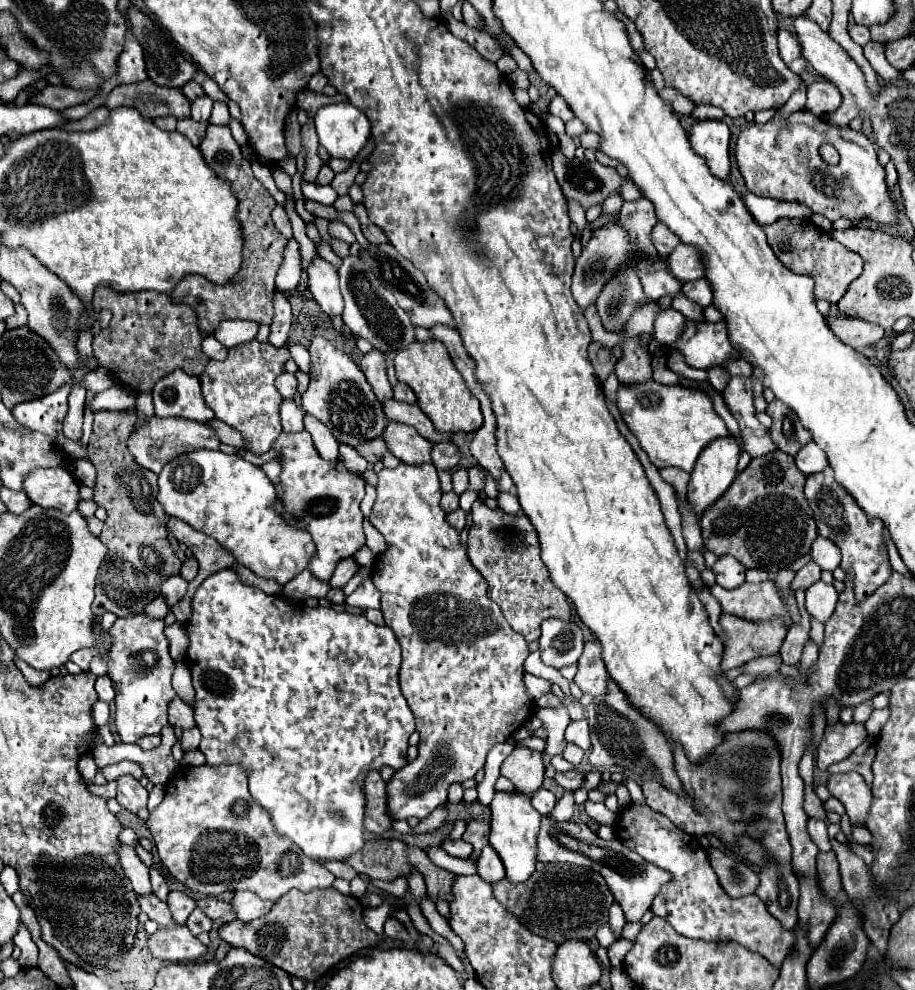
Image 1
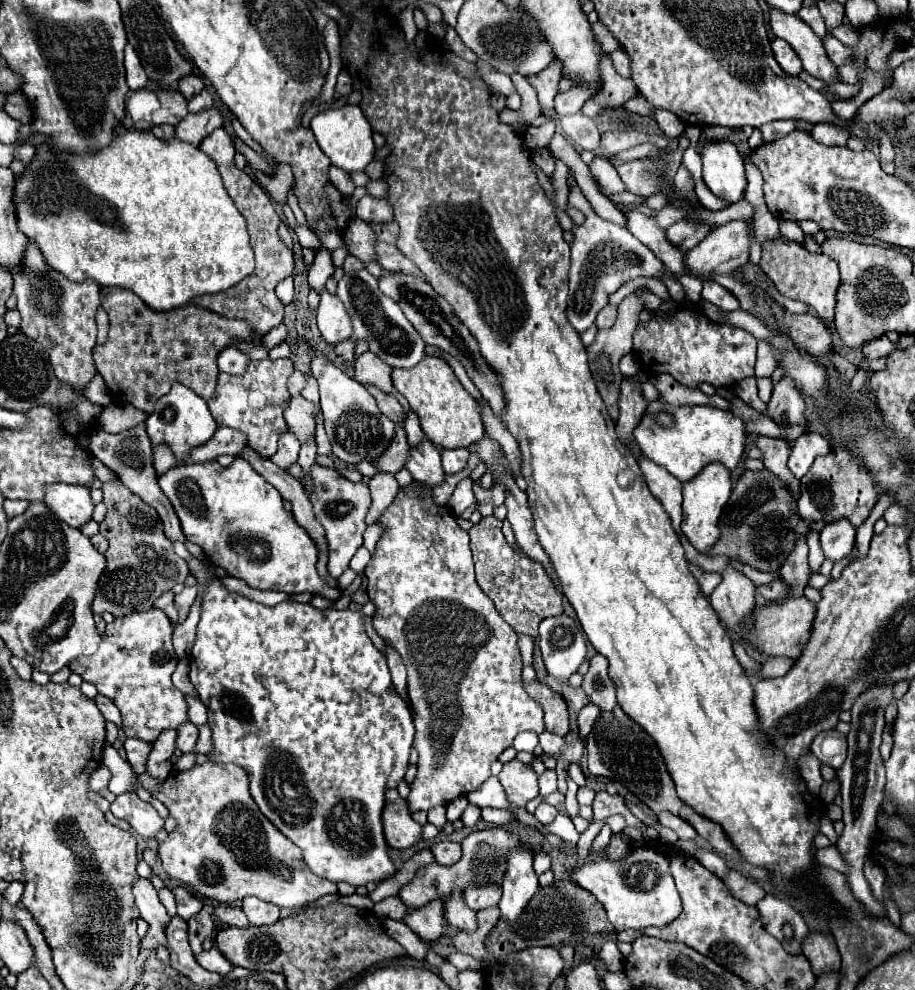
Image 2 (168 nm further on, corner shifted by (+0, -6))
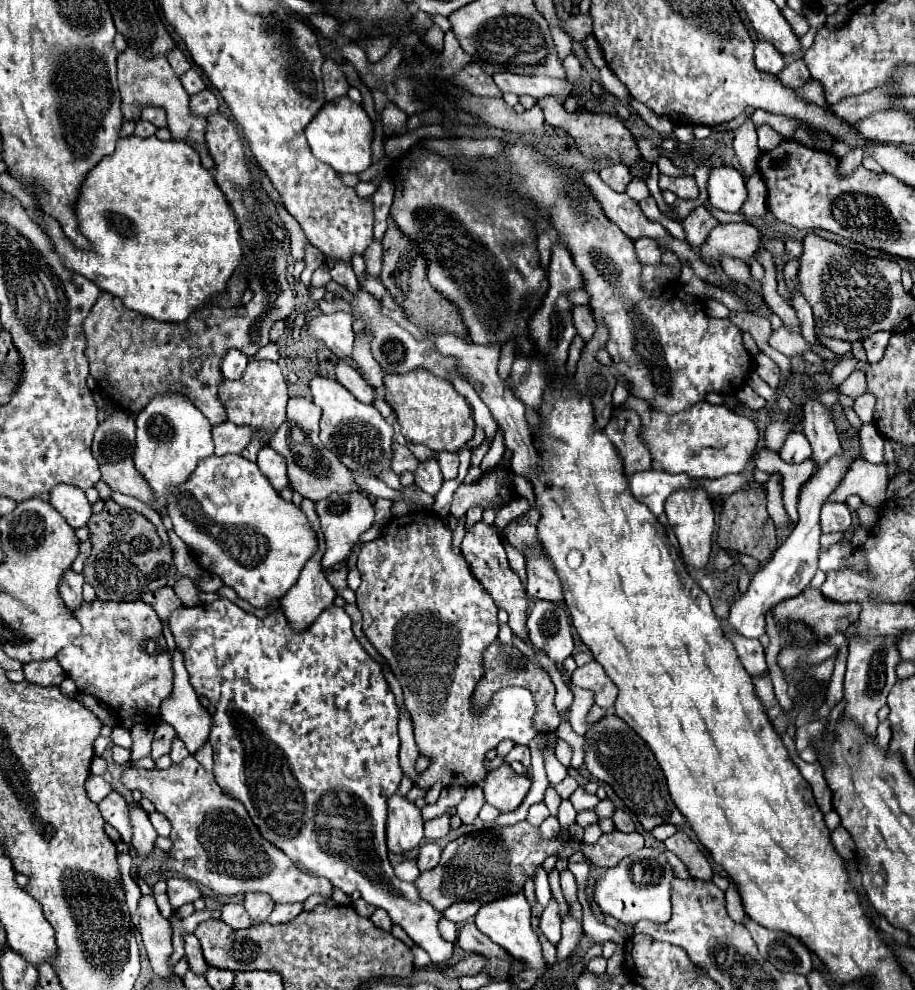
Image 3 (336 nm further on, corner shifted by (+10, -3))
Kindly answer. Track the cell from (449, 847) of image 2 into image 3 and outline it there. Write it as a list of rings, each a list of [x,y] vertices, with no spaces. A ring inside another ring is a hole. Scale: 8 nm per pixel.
[[[427,841],[419,847],[419,855],[417,855],[417,865],[419,871],[429,871],[433,869],[441,859],[441,847],[433,841]]]

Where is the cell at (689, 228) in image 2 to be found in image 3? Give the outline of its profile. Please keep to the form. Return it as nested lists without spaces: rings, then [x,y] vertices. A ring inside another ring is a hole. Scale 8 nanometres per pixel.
[[[701,205],[681,225],[685,229],[685,241],[693,247],[699,247],[705,241],[709,229],[717,225],[717,219]]]

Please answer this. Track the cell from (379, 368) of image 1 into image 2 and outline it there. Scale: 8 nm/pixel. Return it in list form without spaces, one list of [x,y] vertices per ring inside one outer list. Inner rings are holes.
[[[365,352],[355,360],[355,380],[361,384],[375,384],[385,394],[393,392],[391,372],[393,368],[389,368],[379,356],[373,356],[373,352]]]

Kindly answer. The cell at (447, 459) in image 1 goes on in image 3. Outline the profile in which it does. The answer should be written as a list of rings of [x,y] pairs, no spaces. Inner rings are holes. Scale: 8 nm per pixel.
[[[441,451],[441,453],[437,453],[437,461],[439,461],[441,473],[443,473],[445,479],[455,479],[457,477],[457,467],[459,467],[459,455],[457,453]]]

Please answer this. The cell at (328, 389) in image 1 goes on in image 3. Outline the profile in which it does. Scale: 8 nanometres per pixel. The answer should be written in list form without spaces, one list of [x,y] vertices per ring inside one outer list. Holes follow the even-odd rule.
[[[315,375],[309,383],[309,389],[313,395],[313,403],[323,409],[321,415],[323,445],[329,451],[333,449],[345,467],[357,469],[369,477],[371,475],[375,477],[381,471],[389,471],[393,427],[379,415],[379,411],[373,405],[357,401],[341,383],[327,379],[323,375]]]

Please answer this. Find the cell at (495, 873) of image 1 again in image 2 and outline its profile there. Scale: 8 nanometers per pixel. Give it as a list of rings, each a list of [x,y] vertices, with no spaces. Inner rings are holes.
[[[489,884],[489,886],[469,886],[465,892],[463,892],[463,898],[465,898],[465,904],[479,912],[479,910],[487,910],[491,906],[497,906],[499,904],[499,898],[501,898],[501,888]]]

